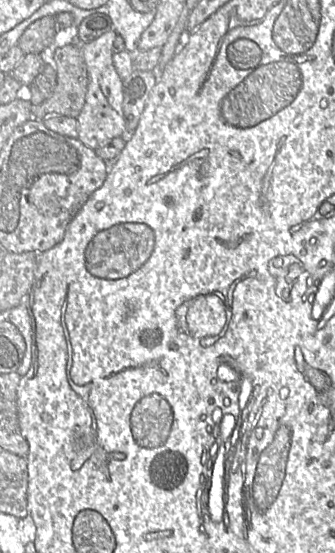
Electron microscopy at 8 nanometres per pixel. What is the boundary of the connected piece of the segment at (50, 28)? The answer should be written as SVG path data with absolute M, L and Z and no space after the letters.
M46 16L32 23L20 37L17 46L25 54L40 54L56 35L55 17Z

